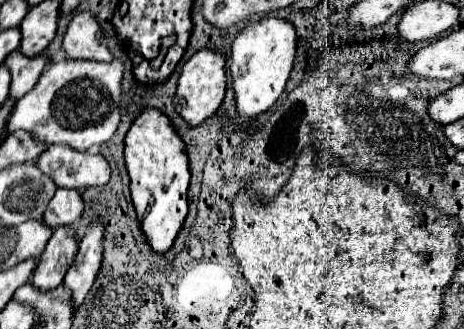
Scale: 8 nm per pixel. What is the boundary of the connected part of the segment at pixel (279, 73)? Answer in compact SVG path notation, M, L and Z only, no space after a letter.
M263 18L259 22L251 22L235 36L229 70L233 78L235 108L243 118L253 120L277 102L277 98L285 90L285 82L295 60L295 44L295 28L281 18Z

